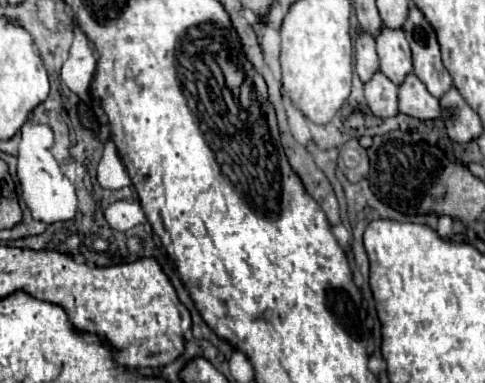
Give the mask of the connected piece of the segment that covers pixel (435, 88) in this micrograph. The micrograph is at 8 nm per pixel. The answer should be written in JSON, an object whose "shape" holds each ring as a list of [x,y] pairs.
{"shape":[[[412,1],[402,31],[412,49],[412,71],[434,97],[442,97],[452,87],[452,77],[440,59],[440,45],[432,25]]]}

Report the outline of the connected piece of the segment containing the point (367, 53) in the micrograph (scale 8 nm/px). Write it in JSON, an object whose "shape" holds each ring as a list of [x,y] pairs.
{"shape":[[[358,27],[356,29],[356,47],[354,49],[356,49],[356,73],[366,83],[374,75],[374,71],[380,67],[374,37]]]}

